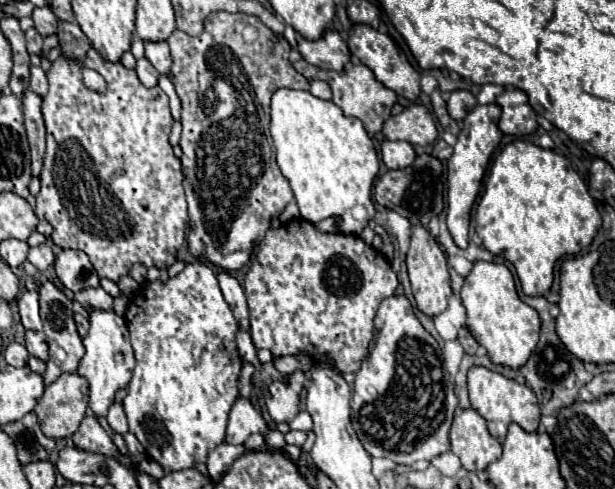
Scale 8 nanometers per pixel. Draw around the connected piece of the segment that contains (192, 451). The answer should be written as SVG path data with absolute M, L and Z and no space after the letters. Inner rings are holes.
M195 260L167 282L145 282L129 302L125 320L137 360L131 382L127 384L127 396L123 398L129 432L143 444L145 454L169 472L205 462L207 454L225 440L229 410L239 396L237 378L243 364L235 340L239 324L221 294L215 272L203 260Z

